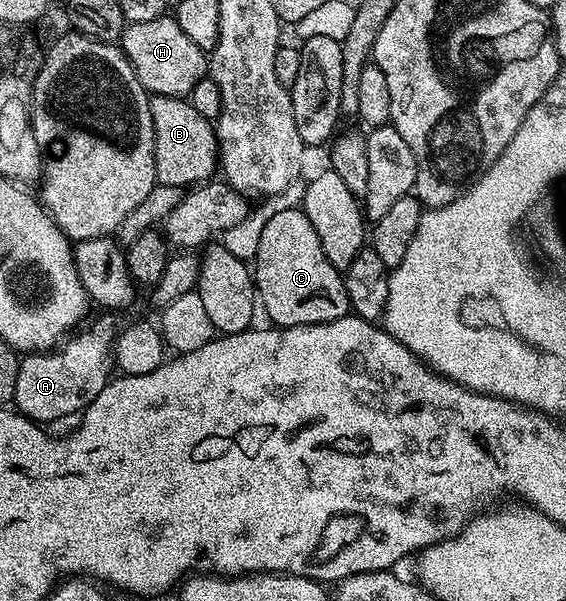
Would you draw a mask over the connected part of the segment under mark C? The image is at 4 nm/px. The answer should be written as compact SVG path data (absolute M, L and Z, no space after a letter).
M291 208L272 216L260 235L259 248L253 251L252 273L261 309L275 327L315 326L347 317L350 301L343 271L334 267L320 248L320 236L301 209Z

